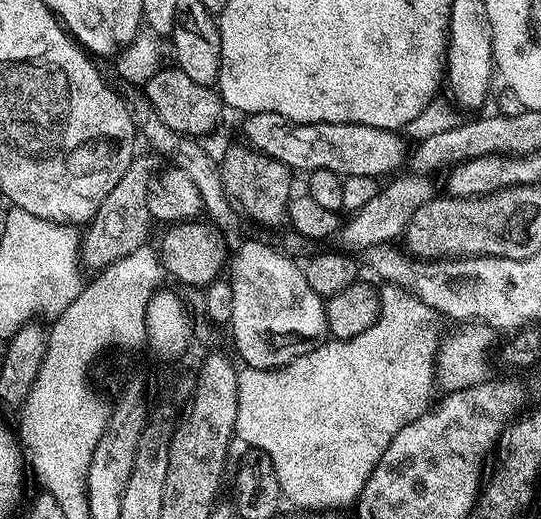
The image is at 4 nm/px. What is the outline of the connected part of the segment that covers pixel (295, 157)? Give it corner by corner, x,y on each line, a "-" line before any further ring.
277,113
247,115
244,120
243,135
247,138
244,140
255,150
277,160
279,163
284,163
295,173
299,173
299,171
300,173
306,173
313,169
333,169
333,173
344,177
348,175
387,177
398,172
400,170
398,167
402,163
404,166
409,159
408,140
397,131
386,131
385,129
377,129
369,125
357,125
356,123
296,123
293,125
291,120
281,117

